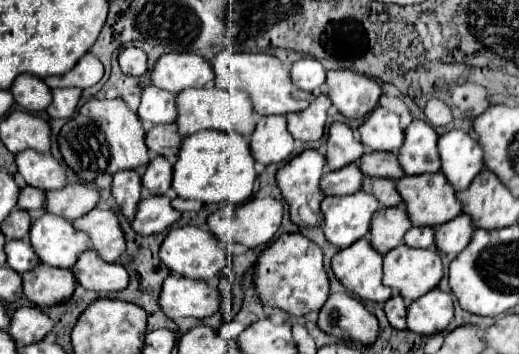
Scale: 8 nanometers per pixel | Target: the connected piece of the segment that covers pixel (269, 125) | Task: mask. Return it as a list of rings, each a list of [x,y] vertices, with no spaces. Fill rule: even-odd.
[[[283,115],[259,117],[257,127],[251,133],[249,149],[257,163],[281,163],[291,157],[293,137],[287,131],[287,123]]]

